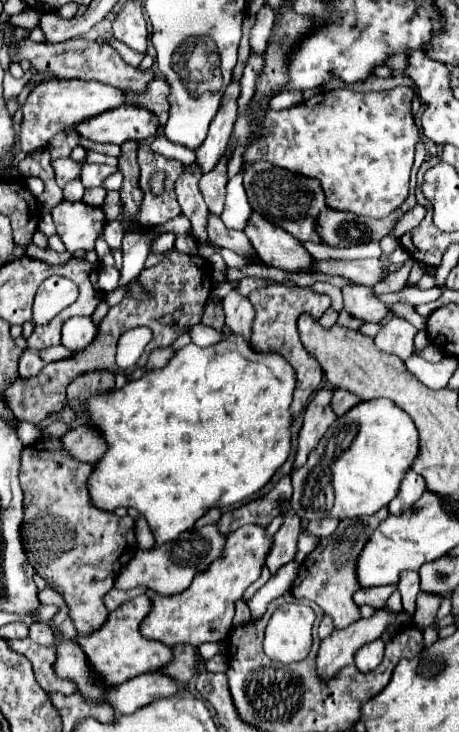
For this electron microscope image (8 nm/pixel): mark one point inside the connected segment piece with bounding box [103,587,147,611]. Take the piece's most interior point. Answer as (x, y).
(114, 598)

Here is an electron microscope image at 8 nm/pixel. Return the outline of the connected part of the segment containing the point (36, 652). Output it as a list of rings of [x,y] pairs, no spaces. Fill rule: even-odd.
[[[29,637],[21,641],[9,641],[9,647],[15,653],[23,653],[35,671],[37,683],[49,693],[49,691],[59,691],[59,693],[73,693],[75,683],[71,679],[61,679],[55,675],[55,647],[43,647]]]

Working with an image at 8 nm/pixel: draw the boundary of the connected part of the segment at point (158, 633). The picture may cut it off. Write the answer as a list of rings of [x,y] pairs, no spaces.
[[[247,525],[233,531],[225,541],[223,555],[211,563],[207,571],[199,571],[187,591],[171,597],[155,595],[151,599],[151,611],[141,623],[141,635],[147,639],[163,641],[169,647],[177,643],[189,643],[197,647],[205,641],[225,639],[235,615],[235,601],[241,599],[243,591],[259,579],[269,547],[271,543],[265,535],[265,529],[259,525]]]

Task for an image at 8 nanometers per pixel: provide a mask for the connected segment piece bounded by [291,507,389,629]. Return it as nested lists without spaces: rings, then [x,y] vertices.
[[[387,507],[379,509],[375,515],[359,517],[359,519],[345,519],[335,529],[335,535],[329,535],[327,539],[321,539],[321,543],[313,549],[313,553],[301,563],[297,579],[291,587],[291,593],[299,599],[311,599],[315,601],[331,619],[335,629],[343,629],[351,623],[355,623],[361,615],[359,609],[353,607],[353,593],[359,589],[355,565],[361,549],[369,541],[371,533],[379,527],[379,523],[389,515]]]

